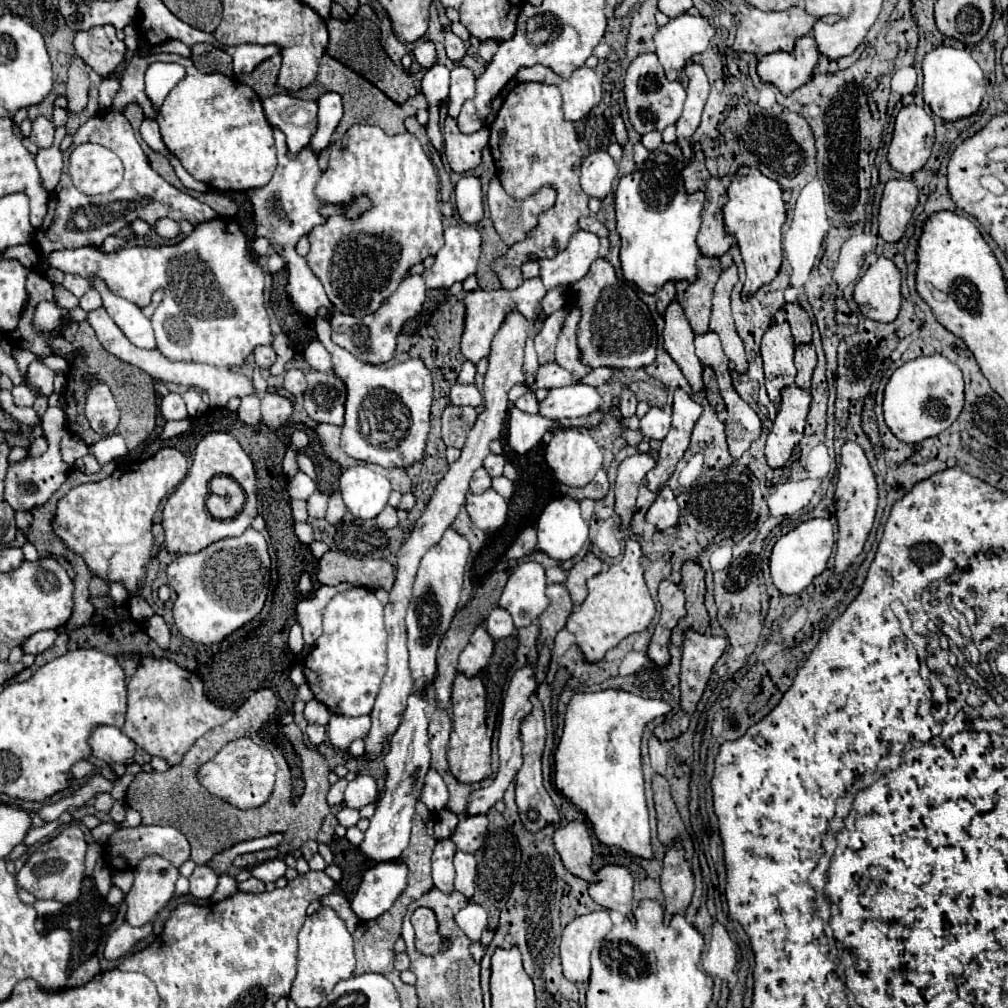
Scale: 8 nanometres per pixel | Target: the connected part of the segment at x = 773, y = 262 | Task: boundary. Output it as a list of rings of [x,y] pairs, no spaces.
[[[742,165],[728,187],[728,203],[724,205],[724,225],[738,241],[744,265],[746,281],[744,293],[752,295],[762,285],[770,283],[782,263],[782,225],[786,223],[786,203],[782,199],[782,189],[778,181],[764,177],[758,169]]]

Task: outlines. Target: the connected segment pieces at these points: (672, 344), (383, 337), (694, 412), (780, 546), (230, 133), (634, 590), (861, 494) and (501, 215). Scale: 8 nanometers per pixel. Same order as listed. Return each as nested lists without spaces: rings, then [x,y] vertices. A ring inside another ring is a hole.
[[[672,301],[666,309],[666,325],[664,325],[664,349],[678,363],[684,377],[688,379],[692,391],[700,391],[702,383],[702,363],[694,353],[694,331],[684,315],[684,309],[678,301]]]
[[[408,275],[400,283],[400,287],[394,291],[394,295],[390,299],[386,299],[374,315],[366,315],[364,319],[356,319],[356,317],[350,317],[350,315],[334,313],[332,319],[330,319],[330,323],[332,323],[332,341],[336,345],[340,345],[342,349],[350,351],[354,357],[358,357],[364,363],[370,363],[370,365],[386,363],[394,355],[396,337],[398,337],[402,325],[408,319],[412,319],[416,313],[420,313],[424,299],[426,299],[424,279],[420,275]]]
[[[676,389],[672,405],[672,427],[662,441],[662,455],[658,455],[656,467],[646,475],[648,487],[652,491],[658,491],[674,473],[676,463],[690,445],[690,435],[700,415],[702,405],[696,403],[684,389]]]
[[[810,519],[800,523],[796,529],[780,537],[772,549],[772,557],[770,557],[772,583],[784,595],[796,595],[804,591],[814,577],[826,571],[828,559],[832,555],[832,547],[834,547],[834,533],[832,533],[832,523],[828,519]]]
[[[168,53],[150,57],[134,55],[130,63],[122,63],[116,71],[122,75],[122,87],[114,97],[112,110],[122,112],[126,103],[138,103],[146,117],[158,121],[164,145],[180,159],[184,169],[196,181],[220,191],[248,191],[262,187],[272,179],[276,169],[272,127],[266,121],[264,109],[252,89],[246,85],[236,85],[222,73],[200,73],[192,59]],[[154,61],[180,63],[186,69],[186,77],[168,93],[158,111],[144,91],[144,71]]]
[[[628,539],[622,561],[610,565],[608,571],[588,579],[586,601],[578,605],[568,617],[566,629],[576,637],[576,645],[582,649],[584,659],[590,663],[602,661],[606,651],[614,649],[624,637],[644,631],[656,615],[656,605],[648,593],[640,557],[640,543],[636,539]]]
[[[846,441],[840,453],[840,469],[838,469],[838,485],[836,485],[836,519],[838,519],[838,551],[836,551],[836,573],[830,579],[830,587],[838,585],[842,573],[852,565],[852,561],[860,555],[868,533],[874,525],[874,515],[878,507],[878,485],[874,471],[856,441]]]
[[[492,177],[486,197],[488,197],[494,229],[504,239],[506,245],[512,245],[516,241],[522,241],[526,233],[536,225],[538,213],[554,205],[556,191],[548,185],[536,191],[532,197],[524,201],[516,201],[514,197],[508,197],[504,187],[500,185],[500,179]]]

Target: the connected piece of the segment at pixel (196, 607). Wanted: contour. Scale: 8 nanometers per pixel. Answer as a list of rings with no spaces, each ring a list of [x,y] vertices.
[[[248,527],[240,537],[230,537],[230,539],[222,539],[216,541],[212,545],[208,545],[206,549],[198,551],[198,553],[182,553],[178,555],[166,569],[168,575],[168,583],[170,587],[176,591],[176,601],[174,601],[174,621],[178,631],[196,641],[196,643],[220,643],[226,635],[230,635],[232,631],[240,629],[246,621],[254,619],[264,601],[266,601],[266,593],[268,593],[268,579],[270,579],[270,557],[268,557],[268,543],[262,537],[262,533],[258,533],[256,529]]]

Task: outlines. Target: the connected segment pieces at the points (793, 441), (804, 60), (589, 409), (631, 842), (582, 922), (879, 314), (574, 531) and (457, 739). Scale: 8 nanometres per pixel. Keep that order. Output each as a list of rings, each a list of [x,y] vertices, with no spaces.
[[[790,385],[782,391],[778,417],[766,441],[766,459],[772,469],[782,467],[790,459],[794,447],[800,443],[804,435],[810,401],[810,391],[800,389],[796,385]]]
[[[806,35],[796,43],[794,57],[788,53],[764,55],[758,63],[758,75],[762,81],[776,85],[782,95],[788,95],[812,79],[818,57],[820,51],[816,39],[812,35]]]
[[[570,385],[560,389],[550,389],[548,397],[540,403],[540,415],[548,419],[576,419],[598,411],[602,405],[602,395],[590,385]]]
[[[622,689],[576,693],[566,709],[564,735],[554,753],[554,785],[582,809],[600,843],[652,859],[644,797],[640,739],[650,721],[672,711],[666,701],[642,699]]]
[[[606,909],[576,917],[566,925],[560,939],[560,957],[564,977],[574,983],[584,983],[590,977],[590,951],[612,927]]]
[[[878,257],[878,261],[868,267],[854,287],[854,301],[868,319],[878,323],[892,323],[898,317],[902,303],[900,283],[902,275],[894,261]]]
[[[554,499],[538,519],[538,549],[556,561],[576,557],[588,539],[588,523],[580,515],[578,501]]]
[[[458,673],[458,675],[456,675],[456,681],[454,681],[454,689],[452,689],[452,721],[454,721],[454,727],[452,727],[452,733],[450,733],[450,743],[448,743],[448,765],[450,765],[450,771],[452,771],[452,775],[454,775],[454,777],[456,777],[456,779],[458,779],[458,781],[460,781],[460,783],[466,783],[466,785],[472,785],[472,783],[480,783],[480,781],[484,781],[484,779],[488,779],[488,778],[489,778],[489,777],[490,777],[490,776],[491,776],[491,775],[492,775],[492,773],[493,773],[493,772],[492,772],[492,768],[491,768],[491,741],[492,741],[492,737],[493,737],[493,733],[494,733],[494,730],[495,730],[495,726],[496,726],[496,723],[494,723],[494,729],[490,729],[490,727],[488,727],[488,693],[486,693],[486,687],[484,687],[484,681],[482,681],[482,677],[480,677],[480,673],[479,673],[479,674],[478,674],[478,675],[476,675],[476,676],[474,676],[474,677],[466,677],[466,675],[464,675],[464,673]]]

